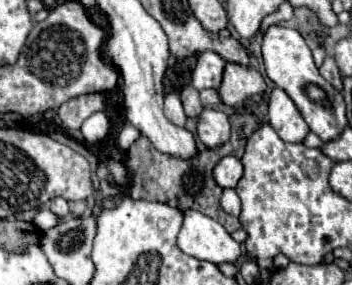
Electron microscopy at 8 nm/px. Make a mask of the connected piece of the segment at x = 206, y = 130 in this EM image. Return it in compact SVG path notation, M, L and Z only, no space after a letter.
M203 109L203 113L199 115L199 139L207 145L207 147L221 147L225 141L229 141L231 135L231 123L229 117L223 111L215 111L215 109Z

